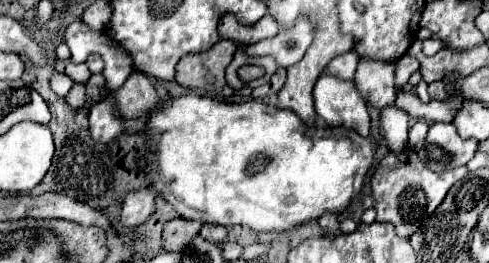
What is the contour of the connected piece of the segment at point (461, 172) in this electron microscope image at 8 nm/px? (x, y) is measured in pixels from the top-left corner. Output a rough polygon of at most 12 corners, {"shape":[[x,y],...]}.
{"shape":[[411,148],[371,176],[375,220],[419,230],[467,166],[437,174]]}

